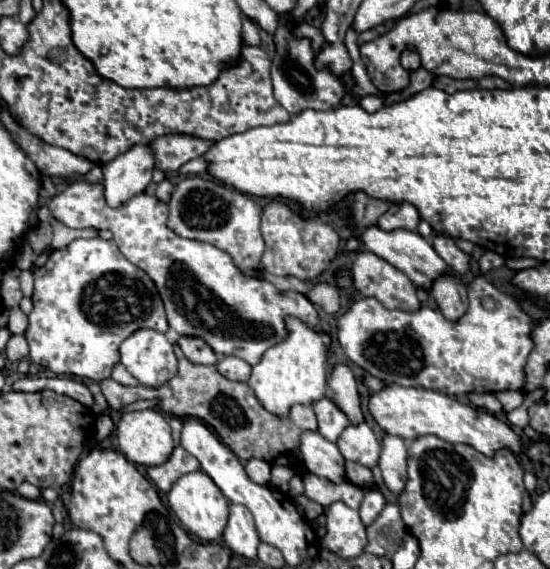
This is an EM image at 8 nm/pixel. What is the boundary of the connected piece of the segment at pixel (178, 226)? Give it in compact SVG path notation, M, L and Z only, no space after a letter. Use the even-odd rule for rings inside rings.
M186 176L176 184L168 206L168 228L178 236L202 240L228 252L240 270L260 268L260 256L264 252L264 240L260 234L260 206L248 194L224 186L212 178Z

